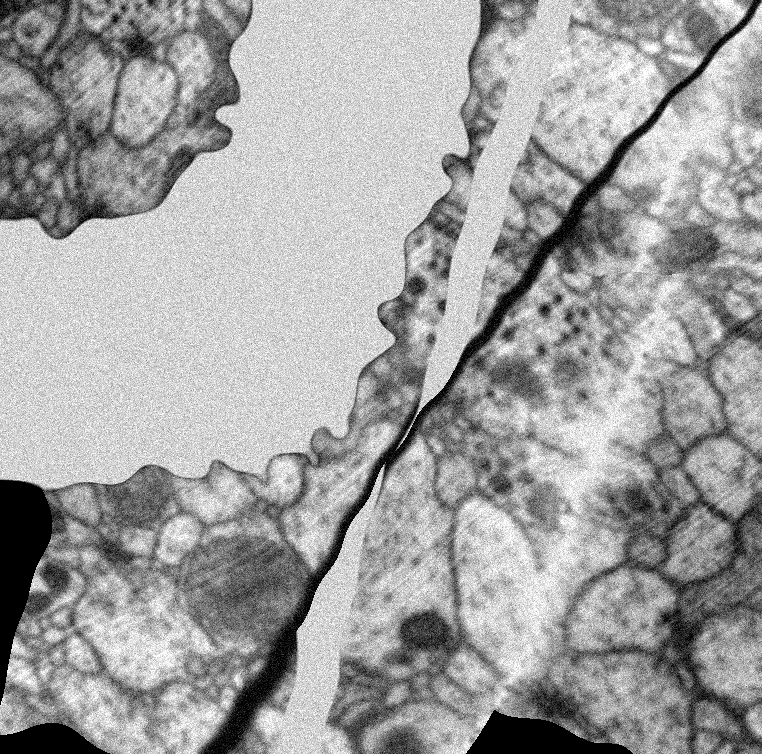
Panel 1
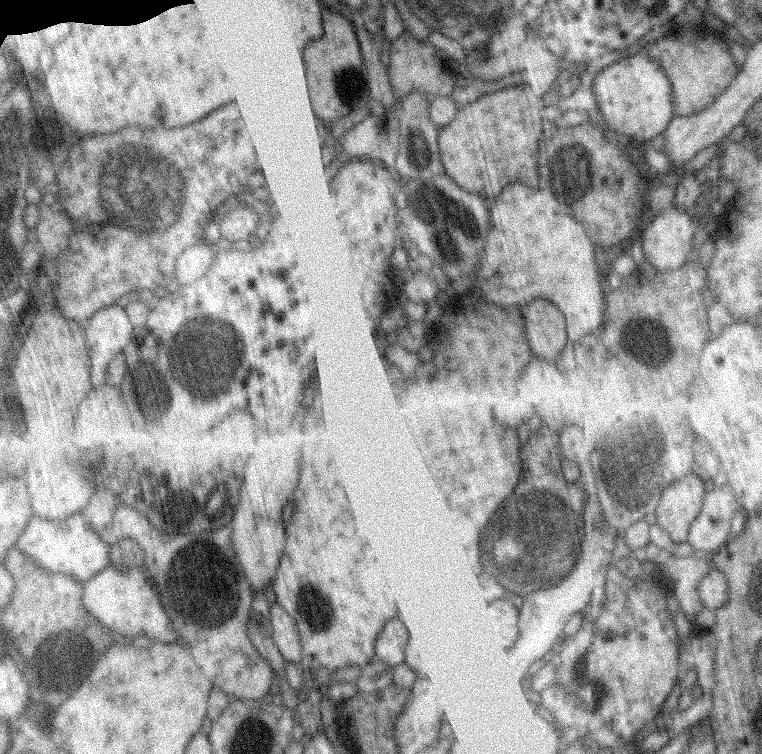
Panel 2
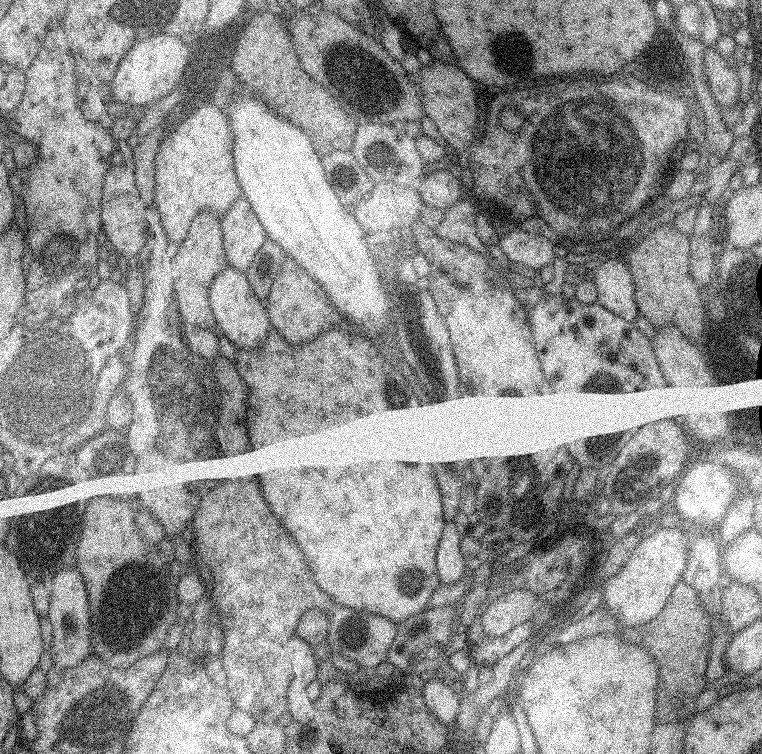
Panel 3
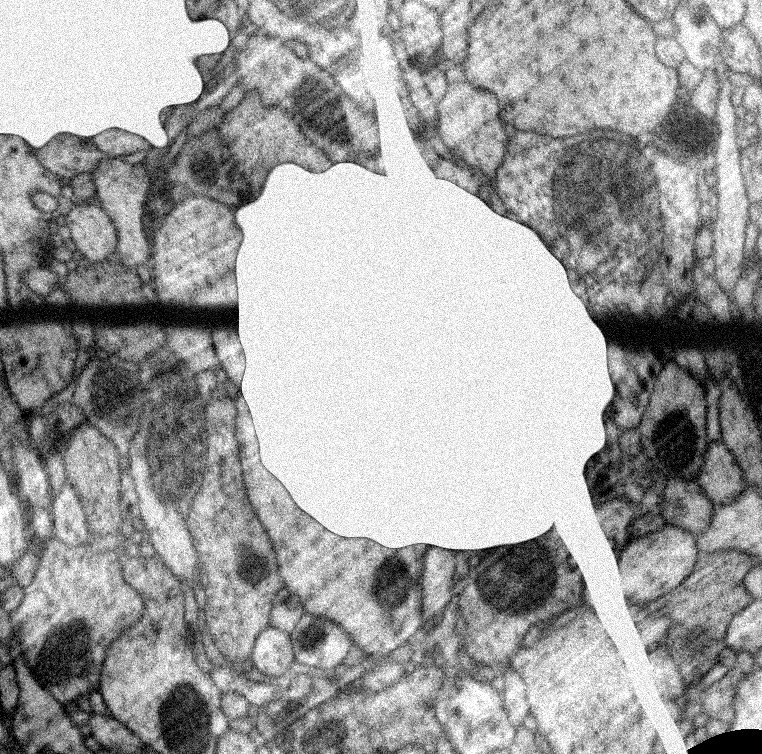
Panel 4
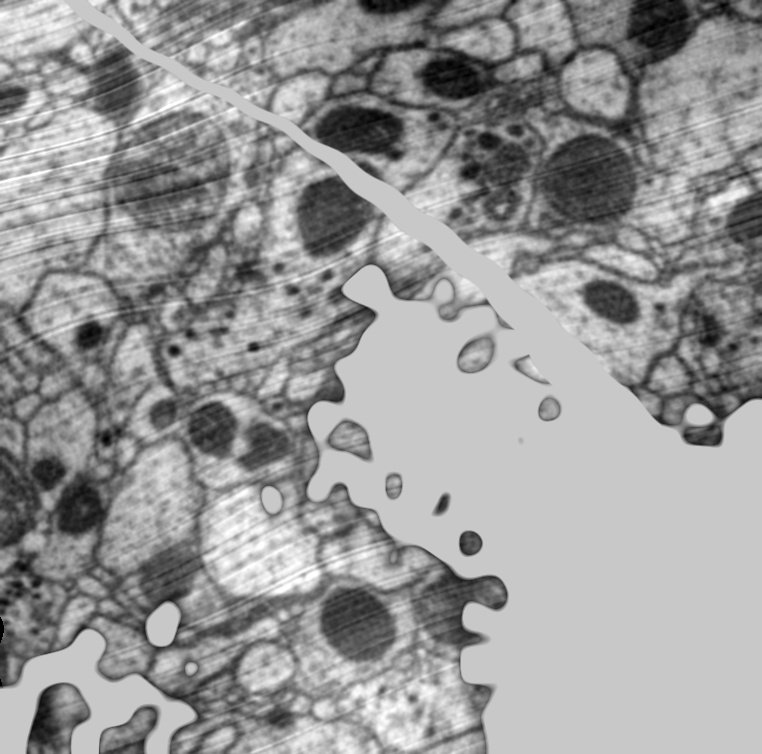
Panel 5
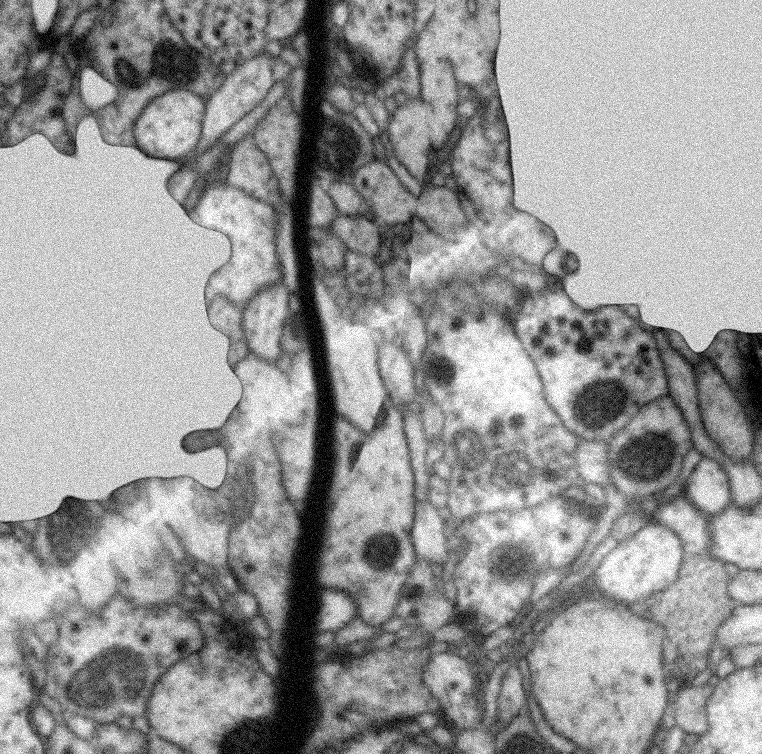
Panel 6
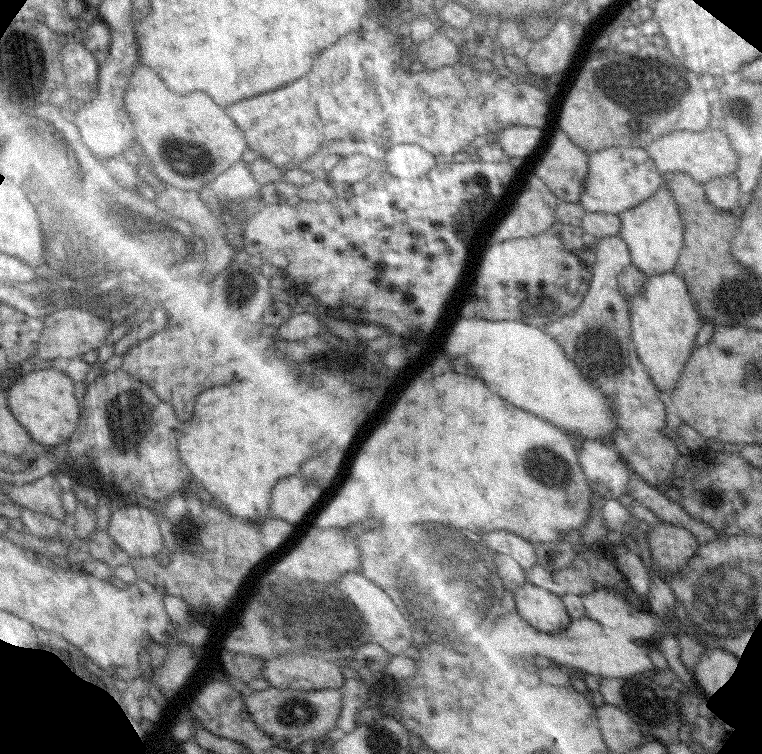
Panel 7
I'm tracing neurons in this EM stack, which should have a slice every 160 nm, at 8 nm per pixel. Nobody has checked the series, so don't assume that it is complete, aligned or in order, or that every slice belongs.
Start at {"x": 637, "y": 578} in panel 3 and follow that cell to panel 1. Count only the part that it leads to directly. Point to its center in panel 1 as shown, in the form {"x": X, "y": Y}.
{"x": 638, "y": 610}

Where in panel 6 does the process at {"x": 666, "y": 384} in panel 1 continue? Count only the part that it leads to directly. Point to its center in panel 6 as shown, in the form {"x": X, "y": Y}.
{"x": 646, "y": 456}

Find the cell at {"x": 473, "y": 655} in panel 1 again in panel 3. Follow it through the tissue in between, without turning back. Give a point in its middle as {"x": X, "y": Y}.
{"x": 451, "y": 565}

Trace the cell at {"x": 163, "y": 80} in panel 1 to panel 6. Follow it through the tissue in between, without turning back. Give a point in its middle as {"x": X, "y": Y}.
{"x": 170, "y": 129}

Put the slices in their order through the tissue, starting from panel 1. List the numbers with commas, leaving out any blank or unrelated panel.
1, 7, 2, 5, 4, 6, 3

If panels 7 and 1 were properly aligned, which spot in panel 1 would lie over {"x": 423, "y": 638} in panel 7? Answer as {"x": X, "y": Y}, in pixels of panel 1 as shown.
{"x": 180, "y": 574}

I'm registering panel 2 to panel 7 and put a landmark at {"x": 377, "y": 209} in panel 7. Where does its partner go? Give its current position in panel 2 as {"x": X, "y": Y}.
{"x": 253, "y": 268}

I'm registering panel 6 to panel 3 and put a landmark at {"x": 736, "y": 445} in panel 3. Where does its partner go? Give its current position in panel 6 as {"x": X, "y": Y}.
{"x": 744, "y": 439}

